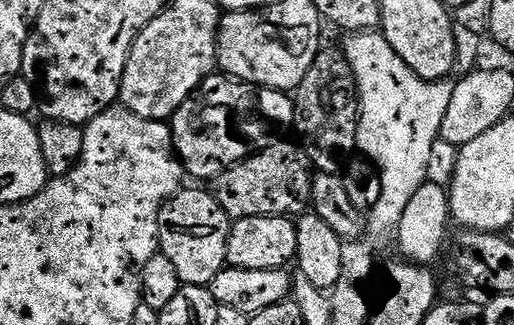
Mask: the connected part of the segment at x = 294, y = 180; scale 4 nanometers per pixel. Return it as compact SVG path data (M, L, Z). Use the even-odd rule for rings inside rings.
M274 144L267 147L271 149L263 153L250 156L216 179L215 196L230 219L252 217L297 219L314 204L314 165L301 147L296 144L294 146L281 144Z

